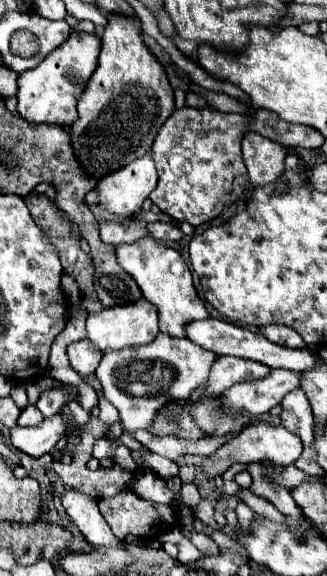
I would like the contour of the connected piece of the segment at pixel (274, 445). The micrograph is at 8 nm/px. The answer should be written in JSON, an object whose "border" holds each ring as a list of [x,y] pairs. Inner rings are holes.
{"border":[[[259,421],[253,425],[247,425],[237,437],[233,437],[229,443],[221,445],[203,465],[203,473],[207,477],[215,477],[225,473],[233,463],[251,463],[251,461],[271,461],[277,467],[287,467],[293,465],[303,451],[303,443],[299,441],[299,437],[291,435],[291,431],[283,429],[281,425],[273,425],[267,421]]]}

